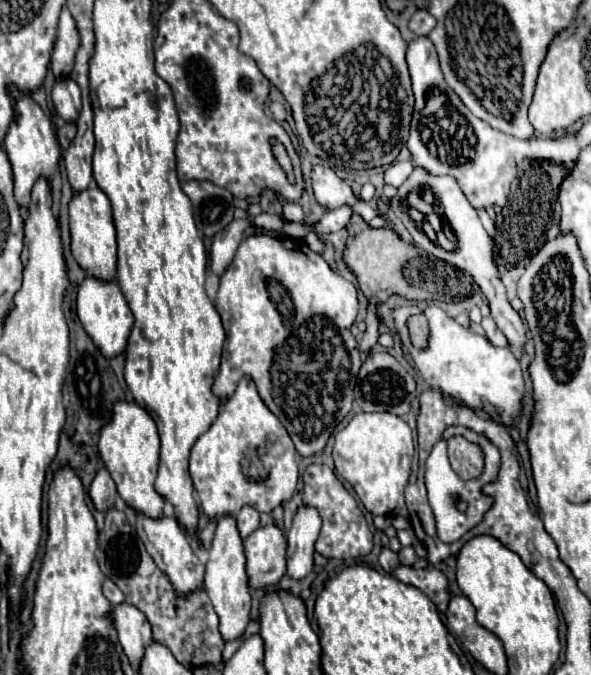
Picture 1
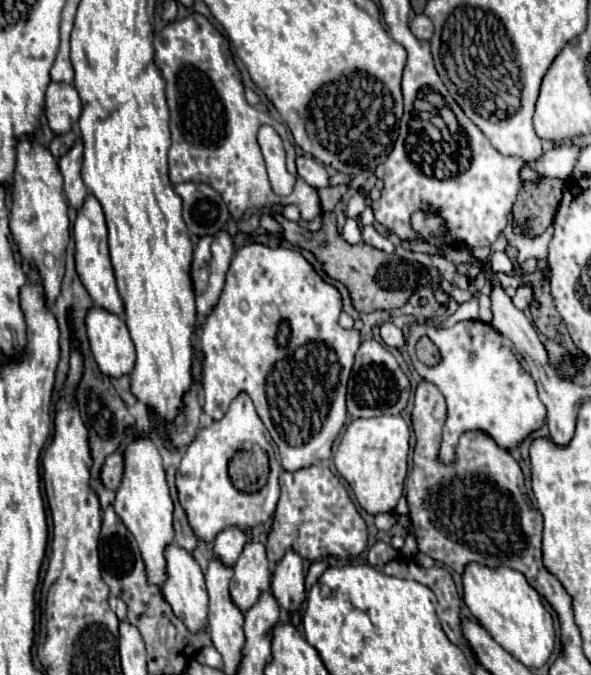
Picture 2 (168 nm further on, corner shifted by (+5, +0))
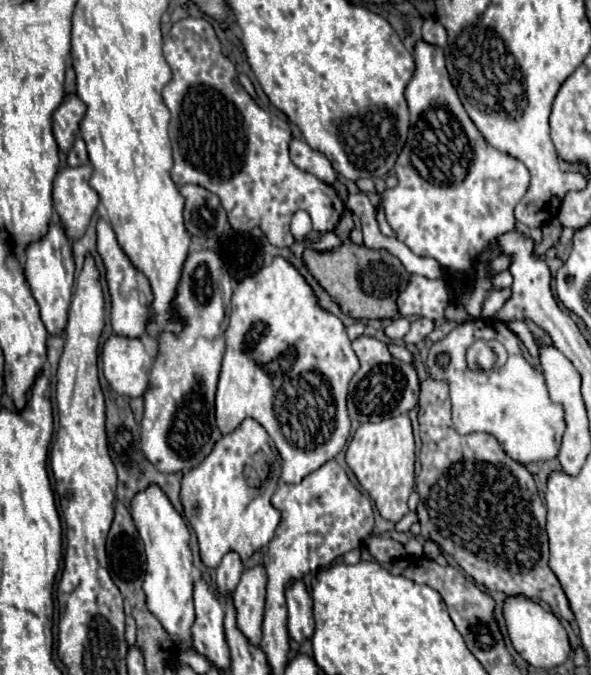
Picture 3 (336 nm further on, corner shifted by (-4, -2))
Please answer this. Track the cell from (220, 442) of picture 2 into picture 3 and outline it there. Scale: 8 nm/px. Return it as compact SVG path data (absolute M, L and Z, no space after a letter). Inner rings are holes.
M244 419L238 429L224 435L214 445L212 453L198 467L184 473L180 491L184 517L196 531L200 557L206 567L216 569L220 559L228 551L240 553L240 557L246 561L254 551L268 545L280 523L280 511L270 501L280 481L280 467L282 459L278 453L274 453L272 439L264 431L264 427L260 427L260 423L256 423L254 419ZM264 449L270 453L270 475L266 481L266 497L260 497L262 489L254 489L246 483L244 467L254 453L260 453Z

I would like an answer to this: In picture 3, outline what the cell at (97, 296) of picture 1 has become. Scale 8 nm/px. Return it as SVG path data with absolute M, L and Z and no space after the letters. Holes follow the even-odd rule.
M110 335L102 349L102 371L118 395L142 397L148 389L152 359L138 337Z

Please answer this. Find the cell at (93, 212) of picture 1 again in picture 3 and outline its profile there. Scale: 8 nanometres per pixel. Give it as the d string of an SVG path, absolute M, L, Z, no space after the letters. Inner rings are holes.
M98 219L96 223L96 251L102 257L102 263L106 267L106 283L110 291L110 319L114 333L126 335L126 337L142 337L146 331L146 321L148 321L148 307L152 303L152 291L142 273L134 269L134 265L128 261L124 251L118 247L116 235L106 219Z

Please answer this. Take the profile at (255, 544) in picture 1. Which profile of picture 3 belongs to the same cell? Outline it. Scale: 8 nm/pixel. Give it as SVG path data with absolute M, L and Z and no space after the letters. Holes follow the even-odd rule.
M254 565L242 573L238 587L234 589L234 607L238 611L238 627L258 645L262 637L262 615L264 615L264 597L266 597L266 569L264 565Z

